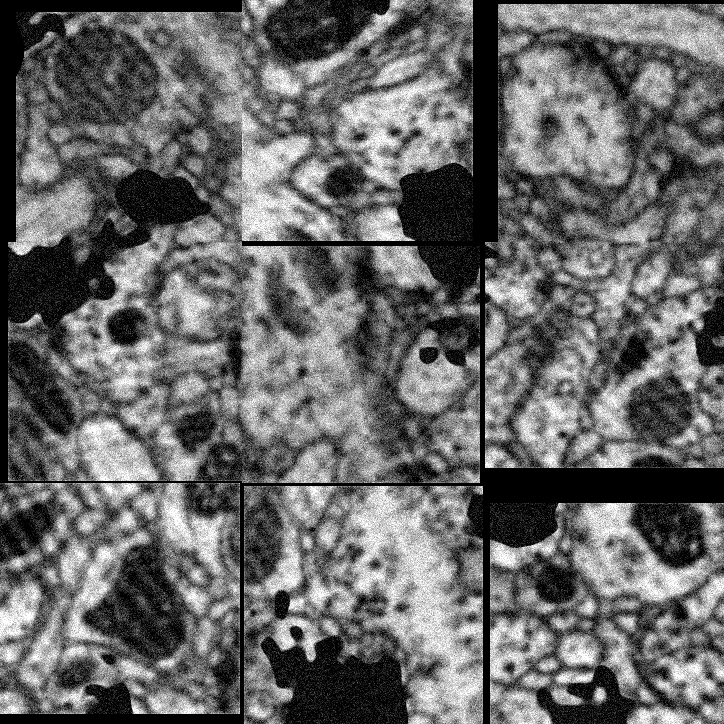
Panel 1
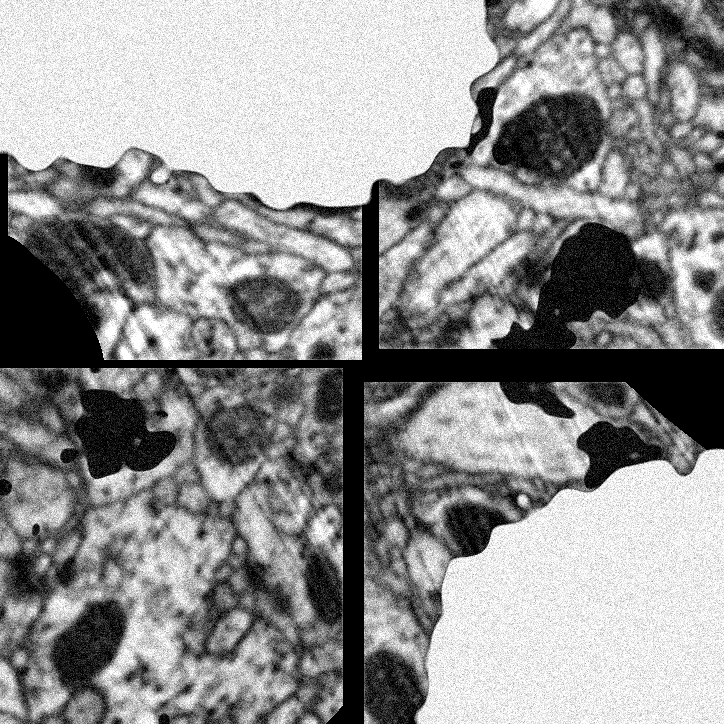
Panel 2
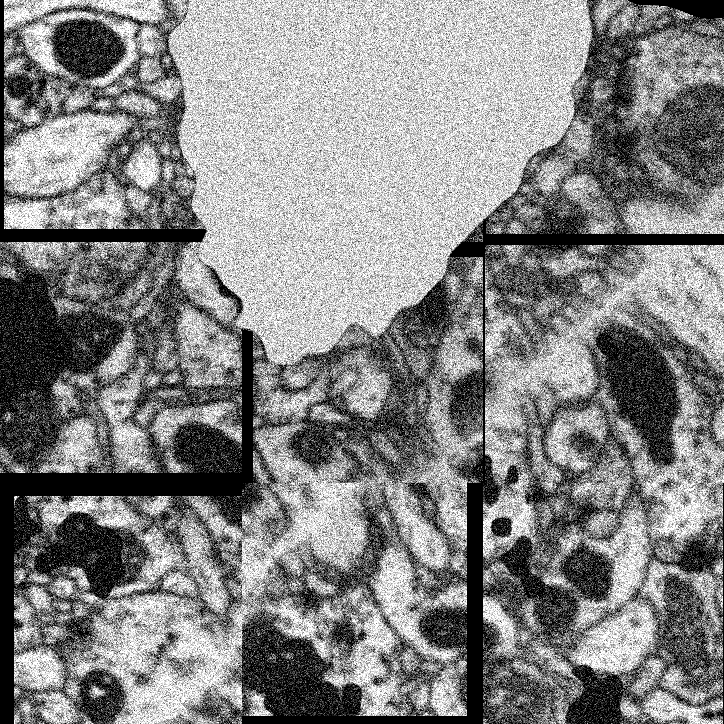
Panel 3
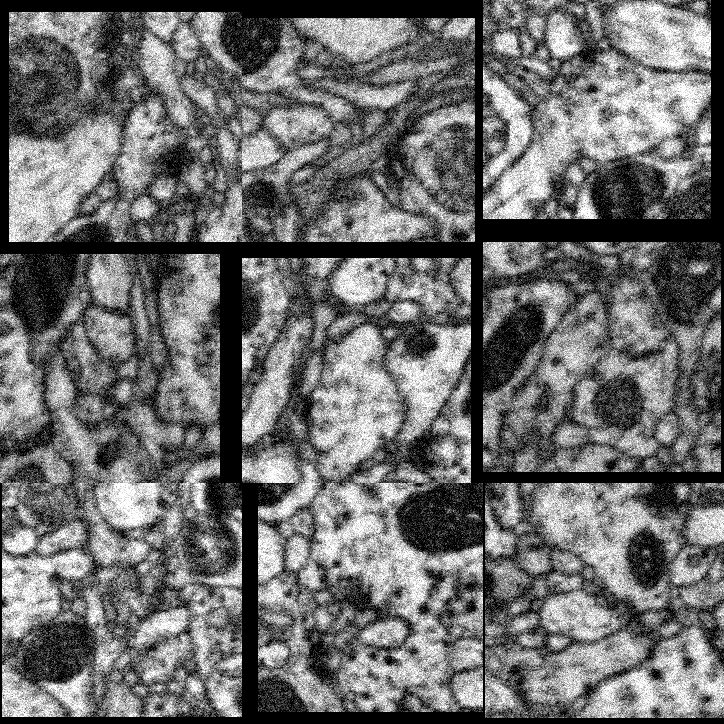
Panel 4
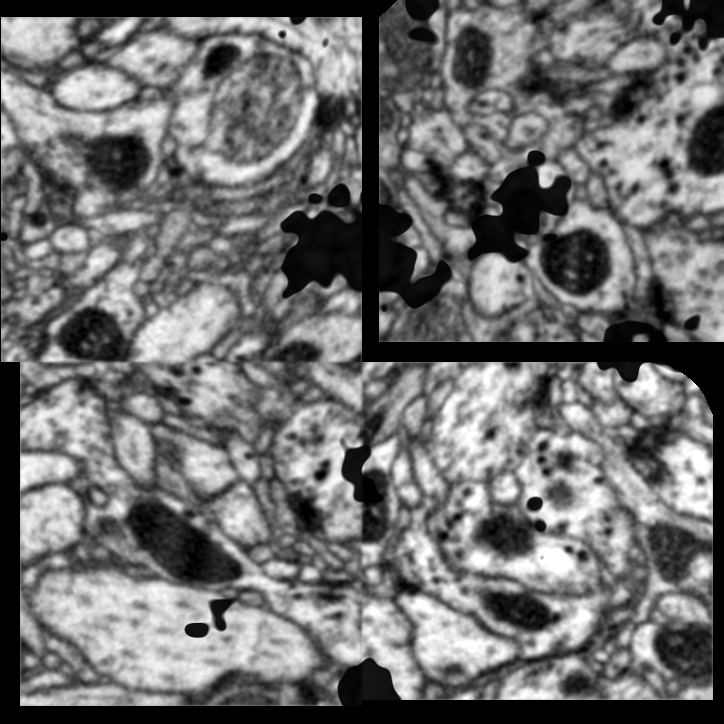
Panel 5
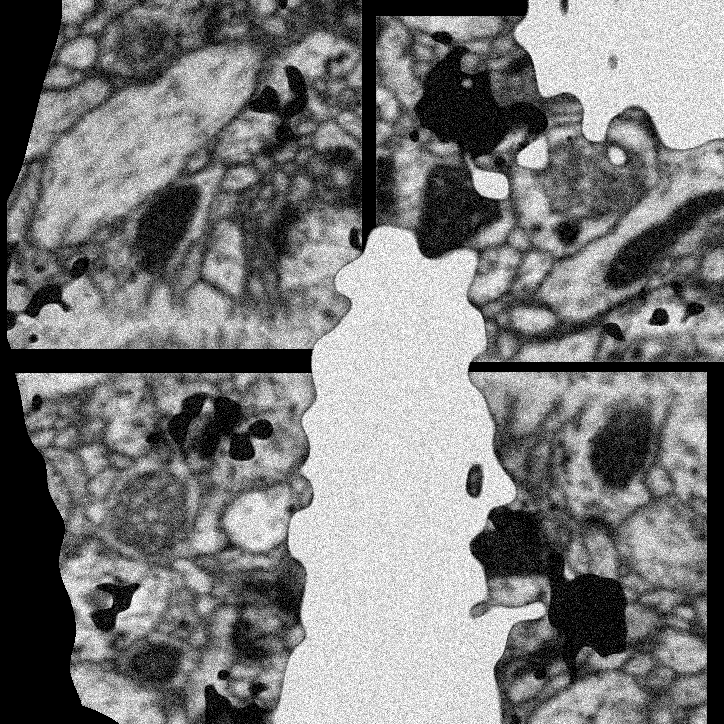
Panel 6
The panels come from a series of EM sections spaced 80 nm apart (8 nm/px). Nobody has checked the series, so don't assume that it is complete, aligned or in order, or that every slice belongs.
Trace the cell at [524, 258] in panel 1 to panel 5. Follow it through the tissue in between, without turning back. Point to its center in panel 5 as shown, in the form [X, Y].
[149, 52]

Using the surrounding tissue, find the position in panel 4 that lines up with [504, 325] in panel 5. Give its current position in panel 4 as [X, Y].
[106, 479]

